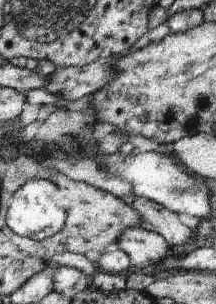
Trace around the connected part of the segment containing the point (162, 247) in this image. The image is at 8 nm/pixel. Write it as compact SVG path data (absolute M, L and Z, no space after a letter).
M140 226L125 228L116 243L118 249L130 257L130 265L139 269L155 267L171 253L167 252L171 246L159 232L144 230Z

